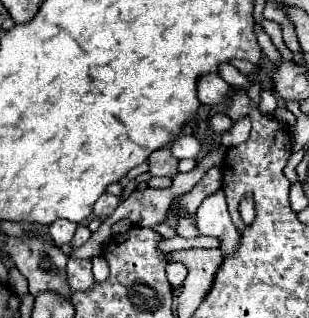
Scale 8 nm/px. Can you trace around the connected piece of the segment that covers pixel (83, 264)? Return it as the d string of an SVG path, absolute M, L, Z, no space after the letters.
M69 257L67 263L67 279L73 291L87 291L95 285L95 277L91 271L91 259L75 259Z

